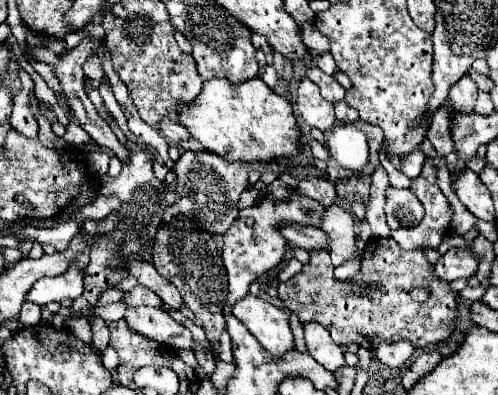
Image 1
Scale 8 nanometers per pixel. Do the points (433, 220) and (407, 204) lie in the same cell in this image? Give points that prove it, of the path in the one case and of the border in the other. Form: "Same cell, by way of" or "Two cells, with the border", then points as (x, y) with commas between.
Two cells, with the border (391, 230), (416, 227), (424, 218), (424, 206), (410, 188)

